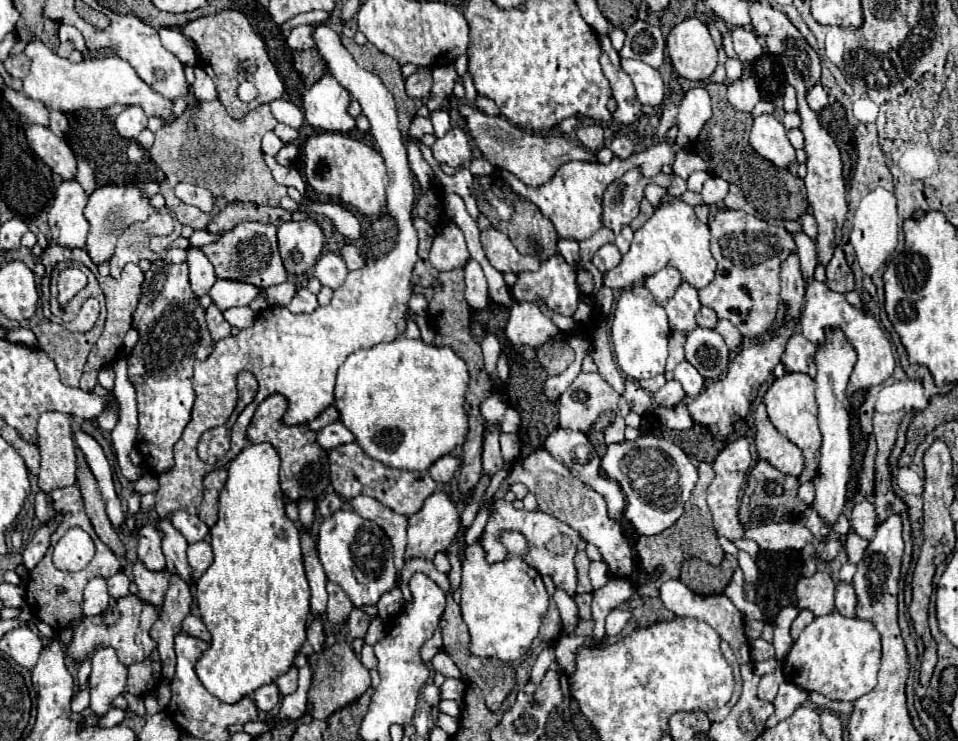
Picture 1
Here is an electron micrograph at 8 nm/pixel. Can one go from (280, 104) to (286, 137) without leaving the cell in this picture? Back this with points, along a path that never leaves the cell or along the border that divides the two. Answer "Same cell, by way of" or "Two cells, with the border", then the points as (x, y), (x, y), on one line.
Two cells, with the border (278, 124), (289, 125), (289, 127), (293, 127), (293, 129), (298, 129), (299, 131), (301, 131)

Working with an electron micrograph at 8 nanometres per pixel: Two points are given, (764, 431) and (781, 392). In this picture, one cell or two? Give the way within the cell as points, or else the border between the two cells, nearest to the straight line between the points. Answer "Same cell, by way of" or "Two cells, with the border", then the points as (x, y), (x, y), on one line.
Two cells, with the border (760, 401), (765, 404), (769, 421), (771, 421), (773, 427), (802, 451), (804, 469), (798, 478)

